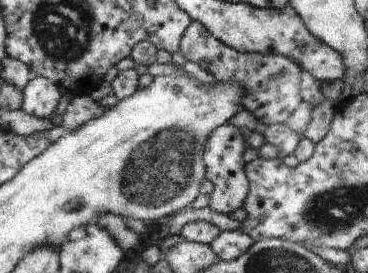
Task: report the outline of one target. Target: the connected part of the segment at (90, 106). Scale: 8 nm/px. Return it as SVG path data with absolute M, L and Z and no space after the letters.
M90 94L75 95L70 97L65 113L62 115L62 123L67 132L74 132L88 121L99 117L105 112L102 107L91 98Z

